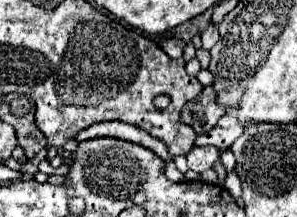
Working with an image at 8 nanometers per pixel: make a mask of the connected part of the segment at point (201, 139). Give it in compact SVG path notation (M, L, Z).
M233 108L223 118L219 118L213 130L197 136L195 144L213 144L221 150L227 150L241 136L241 132L243 132L243 124L237 120L237 108Z

